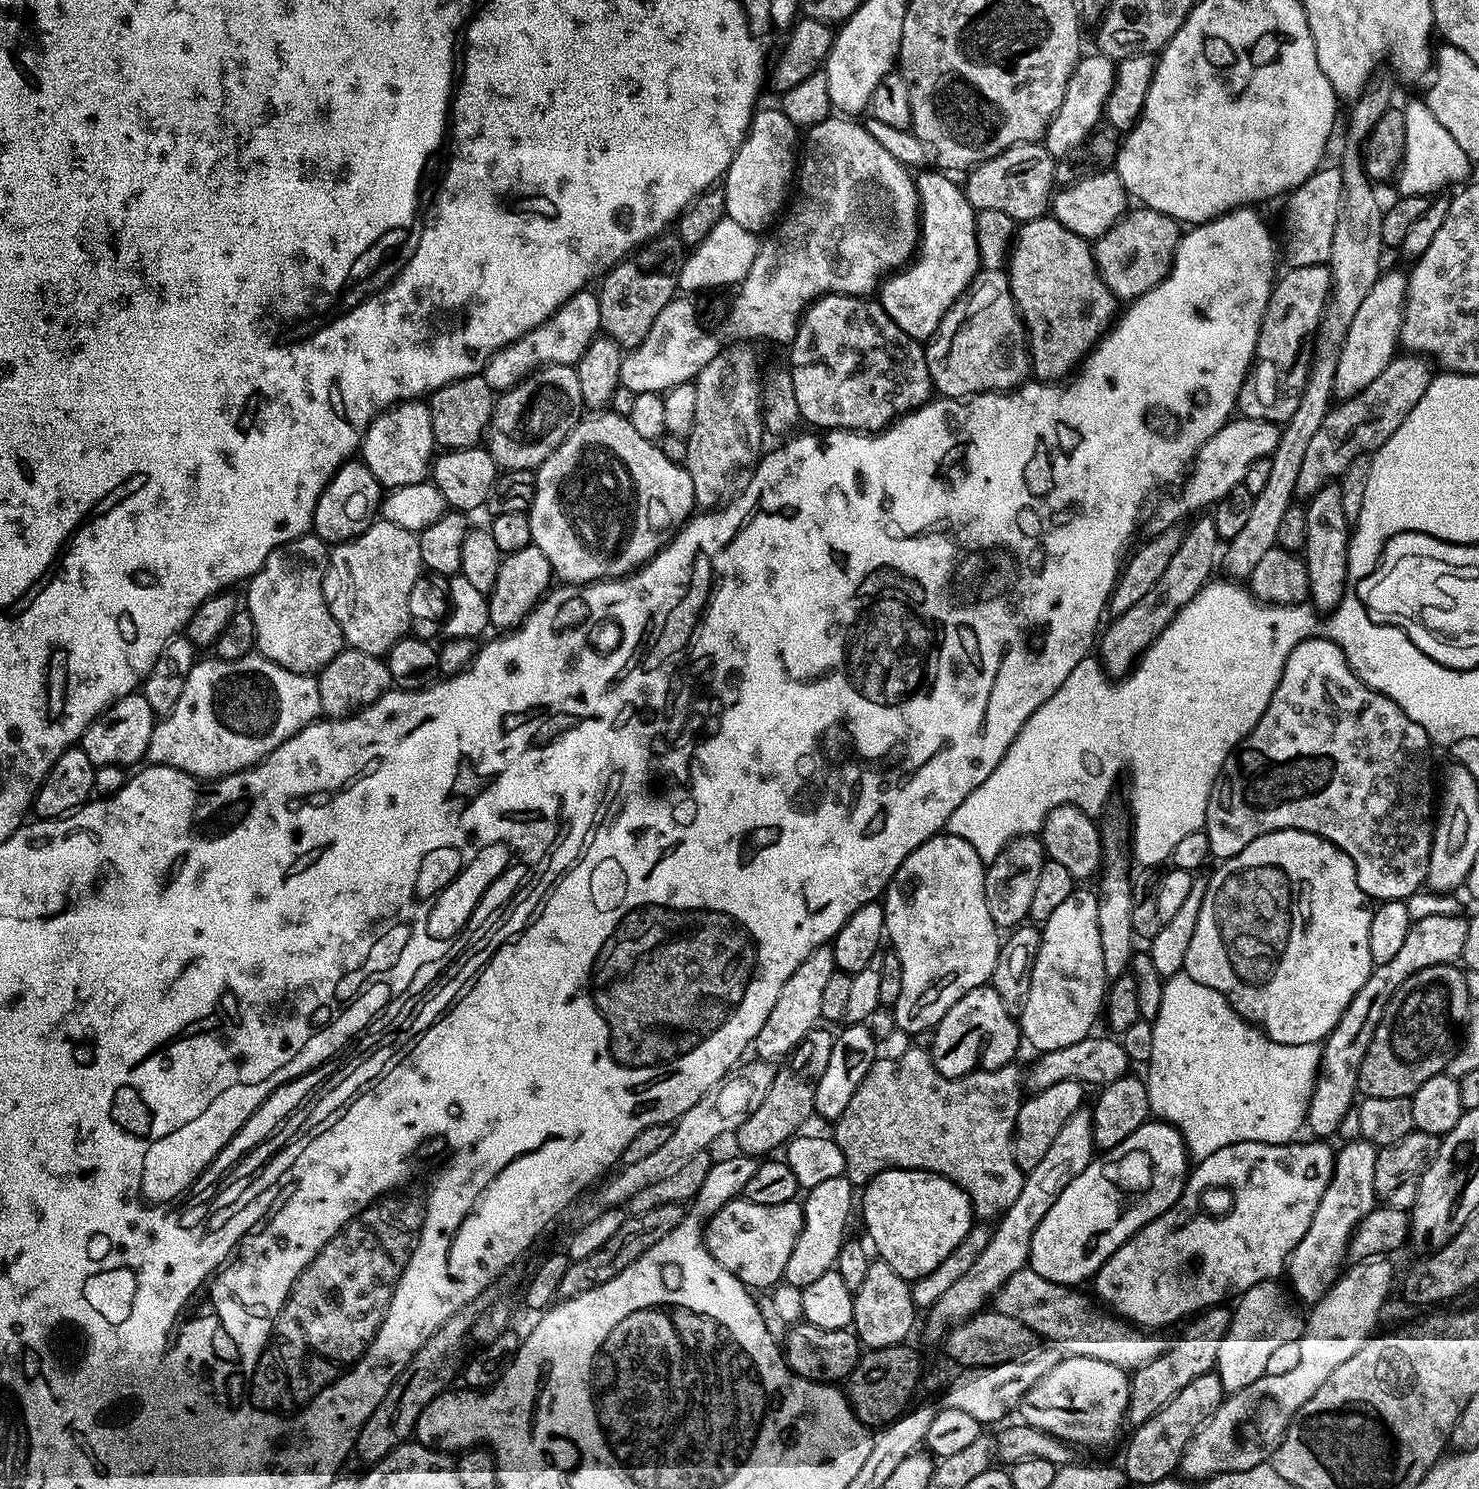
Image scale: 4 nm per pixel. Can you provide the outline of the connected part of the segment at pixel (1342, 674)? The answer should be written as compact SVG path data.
M1317 634L1310 640L1298 642L1284 662L1284 669L1280 674L1280 681L1274 690L1262 718L1249 730L1248 735L1236 745L1228 754L1228 759L1220 767L1220 775L1216 778L1216 785L1212 787L1210 802L1206 810L1203 831L1208 834L1210 853L1217 856L1217 861L1228 860L1234 854L1246 850L1254 838L1267 832L1277 832L1293 828L1306 830L1326 838L1330 843L1338 845L1354 862L1358 886L1365 896L1376 902L1385 900L1407 901L1408 897L1421 891L1422 885L1428 879L1428 863L1432 849L1432 830L1434 827L1434 780L1432 784L1432 760L1428 757L1430 741L1426 730L1418 726L1398 705L1388 696L1376 692L1366 686L1356 676L1356 671L1348 664L1343 650L1333 640Z

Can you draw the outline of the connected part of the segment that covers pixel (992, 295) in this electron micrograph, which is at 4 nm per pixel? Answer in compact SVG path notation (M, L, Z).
M986 268L976 273L968 288L972 291L972 304L960 316L960 328L956 328L956 308L951 305L924 350L933 389L944 398L1011 390L1025 383L1030 372L1026 333L1016 303L1012 301L1007 275L1001 270Z

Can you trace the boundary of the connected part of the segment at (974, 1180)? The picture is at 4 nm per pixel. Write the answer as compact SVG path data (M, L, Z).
M927 1047L908 1048L897 1060L878 1058L870 1066L866 1078L862 1078L858 1090L854 1090L854 1098L850 1098L850 1106L846 1106L846 1110L834 1124L834 1128L836 1128L834 1139L837 1146L842 1150L844 1170L847 1177L852 1181L853 1185L863 1186L875 1178L877 1174L884 1172L888 1168L919 1168L921 1172L933 1172L957 1184L968 1196L968 1200L972 1204L973 1213L981 1221L992 1222L1003 1216L1006 1209L1014 1206L1014 1198L1018 1198L1018 1194L1022 1194L1025 1177L1025 1173L1020 1171L1016 1156L1012 1152L1016 1119L1022 1103L1022 1095L1020 1096L1020 1088L1022 1092L1022 1072L1021 1069L1019 1072L1016 1067L1015 1063L1011 1063L1004 1068L985 1068L975 1072L968 1072L964 1076L944 1076L934 1066L931 1051Z

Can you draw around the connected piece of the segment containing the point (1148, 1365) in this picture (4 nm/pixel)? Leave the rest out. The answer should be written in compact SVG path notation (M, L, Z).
M1213 1306L1207 1309L1189 1323L1193 1323L1188 1328L1188 1332L1192 1336L1178 1337L1165 1352L1163 1349L1131 1373L1128 1382L1128 1410L1126 1413L1129 1425L1135 1426L1146 1422L1151 1416L1158 1414L1158 1410L1162 1410L1162 1406L1166 1406L1166 1402L1170 1402L1170 1398L1174 1398L1174 1394L1178 1394L1178 1390L1184 1389L1189 1382L1194 1382L1194 1378L1198 1378L1198 1374L1206 1374L1217 1367L1216 1355L1219 1342L1228 1331L1229 1319L1230 1312L1227 1307Z

